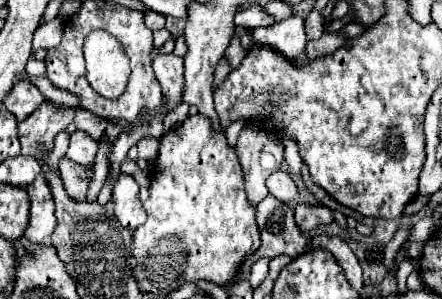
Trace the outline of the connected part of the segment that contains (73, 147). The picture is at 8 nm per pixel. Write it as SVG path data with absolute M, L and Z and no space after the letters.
M74 131L70 135L70 147L68 147L68 153L66 153L68 159L88 167L88 165L94 165L96 153L98 153L98 141L92 139L88 133Z

